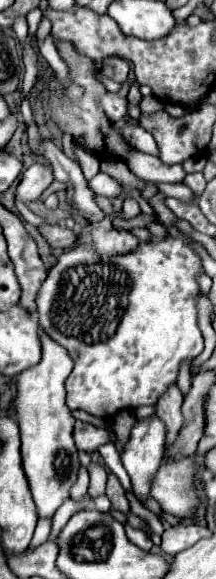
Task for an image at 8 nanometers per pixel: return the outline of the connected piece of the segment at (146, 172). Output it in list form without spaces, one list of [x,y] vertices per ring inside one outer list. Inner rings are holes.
[[[131,152],[127,156],[127,166],[129,170],[143,178],[145,182],[171,182],[171,184],[177,184],[177,182],[183,182],[185,178],[185,172],[183,172],[182,164],[175,164],[168,166],[163,164],[159,158],[155,156],[147,156],[143,152]]]

